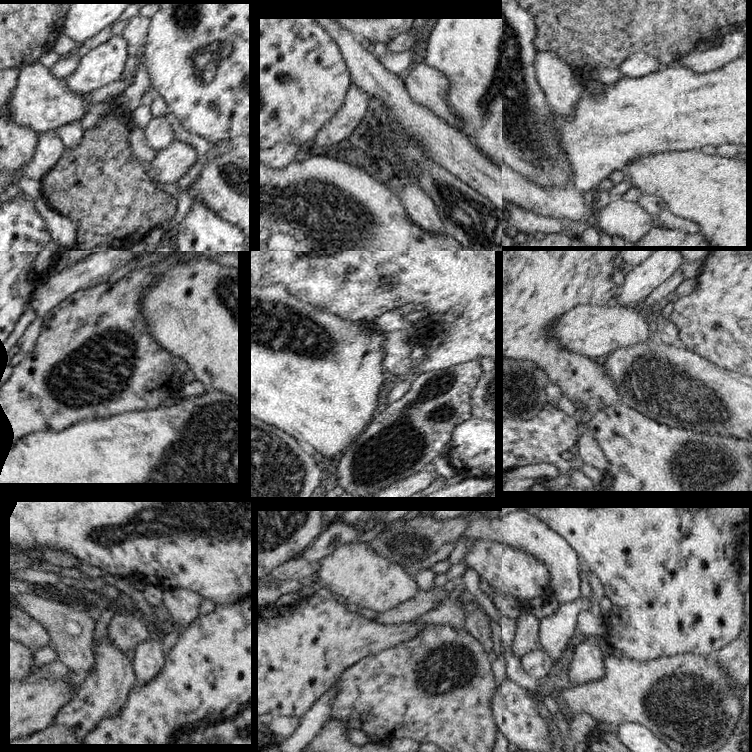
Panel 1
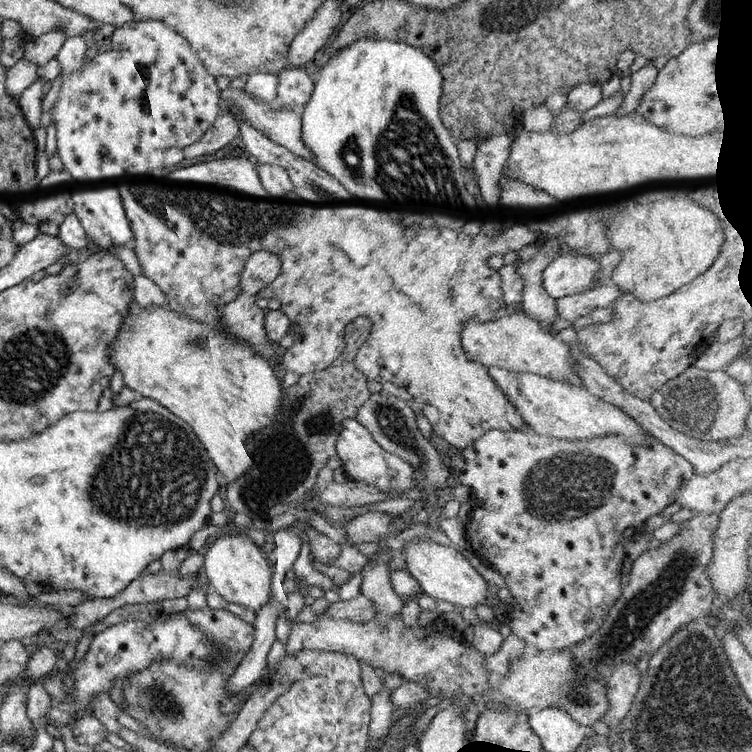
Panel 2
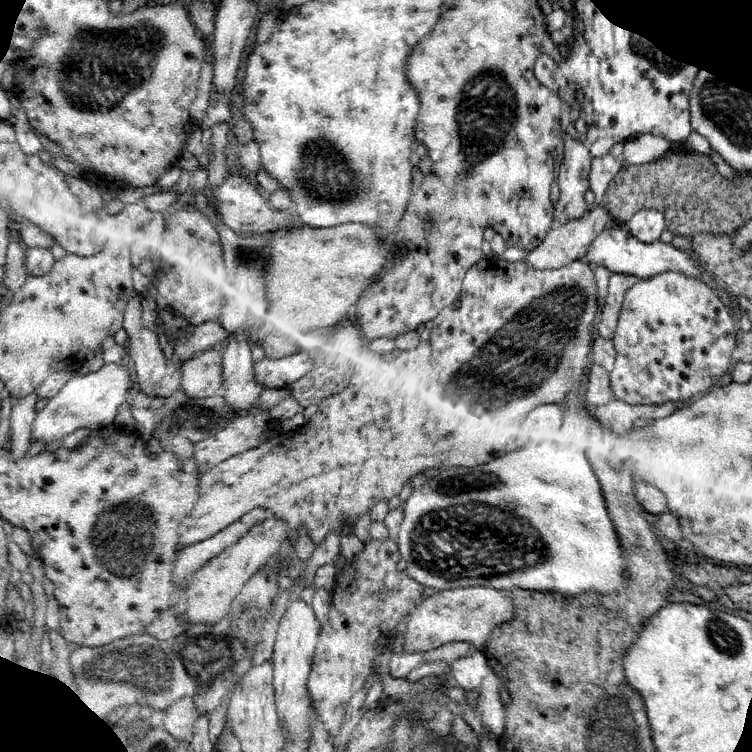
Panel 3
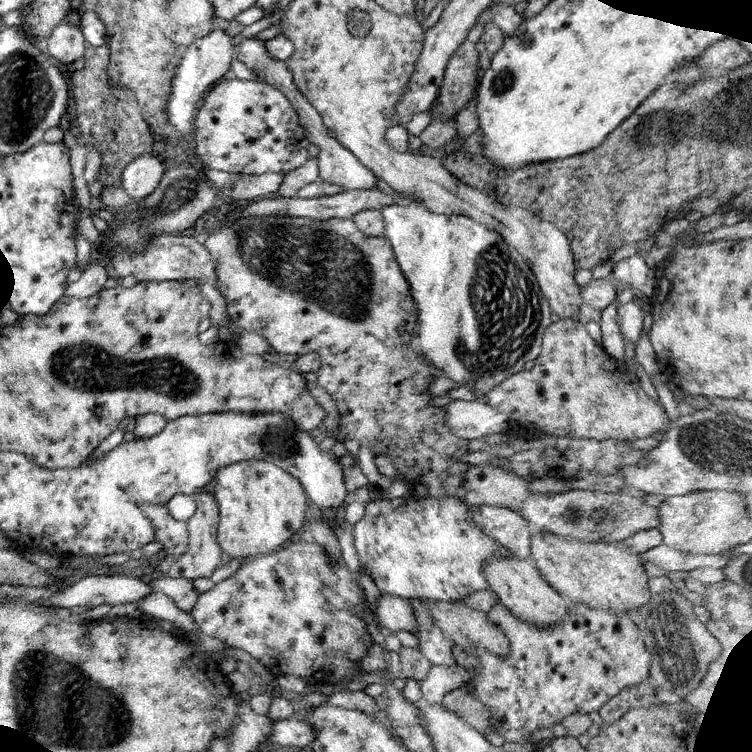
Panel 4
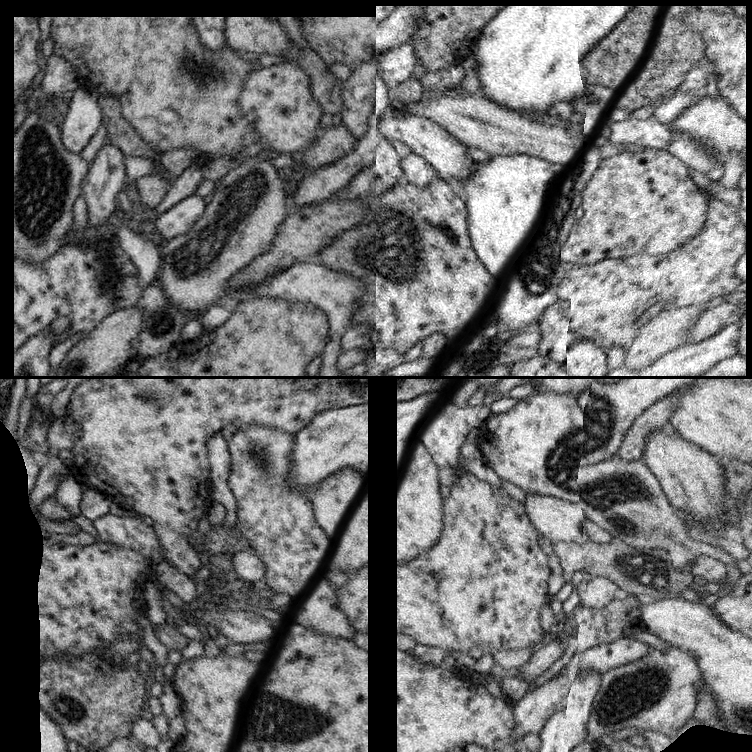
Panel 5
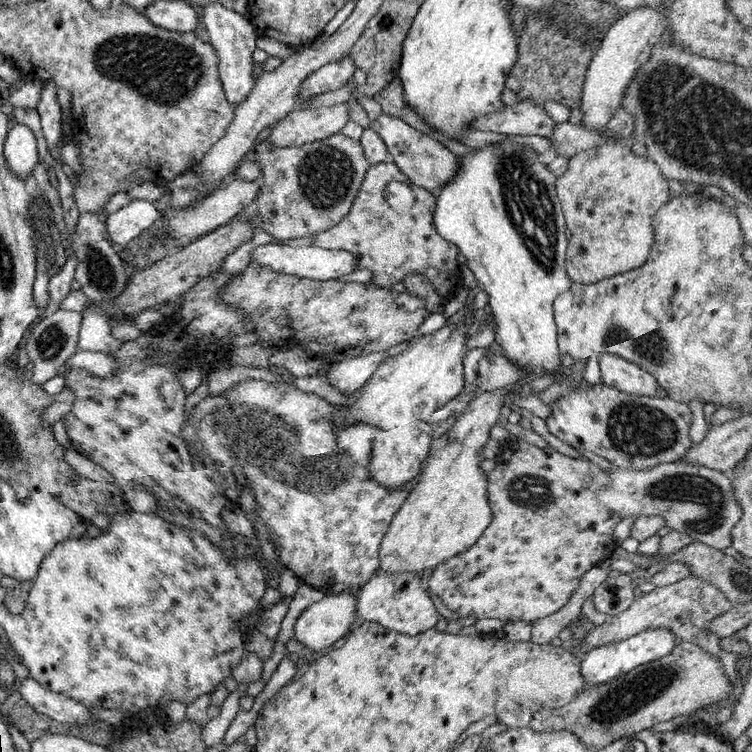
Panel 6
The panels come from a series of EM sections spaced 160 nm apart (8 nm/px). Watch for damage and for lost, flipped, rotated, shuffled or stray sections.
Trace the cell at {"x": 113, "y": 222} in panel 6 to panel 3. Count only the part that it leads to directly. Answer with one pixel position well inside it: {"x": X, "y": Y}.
{"x": 648, "y": 225}

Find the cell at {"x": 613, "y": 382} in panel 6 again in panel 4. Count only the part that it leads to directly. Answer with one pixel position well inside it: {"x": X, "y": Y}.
{"x": 504, "y": 526}

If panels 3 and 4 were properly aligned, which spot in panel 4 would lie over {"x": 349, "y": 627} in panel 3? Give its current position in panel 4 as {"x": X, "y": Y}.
{"x": 598, "y": 412}

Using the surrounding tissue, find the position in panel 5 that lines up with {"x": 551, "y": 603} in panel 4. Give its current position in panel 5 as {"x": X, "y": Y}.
{"x": 677, "y": 443}

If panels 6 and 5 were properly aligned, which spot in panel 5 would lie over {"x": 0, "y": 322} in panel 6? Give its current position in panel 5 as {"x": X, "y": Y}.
{"x": 39, "y": 330}

